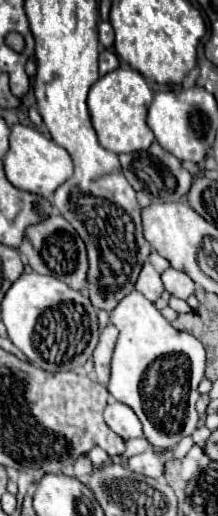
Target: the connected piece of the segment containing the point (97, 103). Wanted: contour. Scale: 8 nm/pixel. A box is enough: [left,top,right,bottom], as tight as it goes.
[87,68,155,154]

